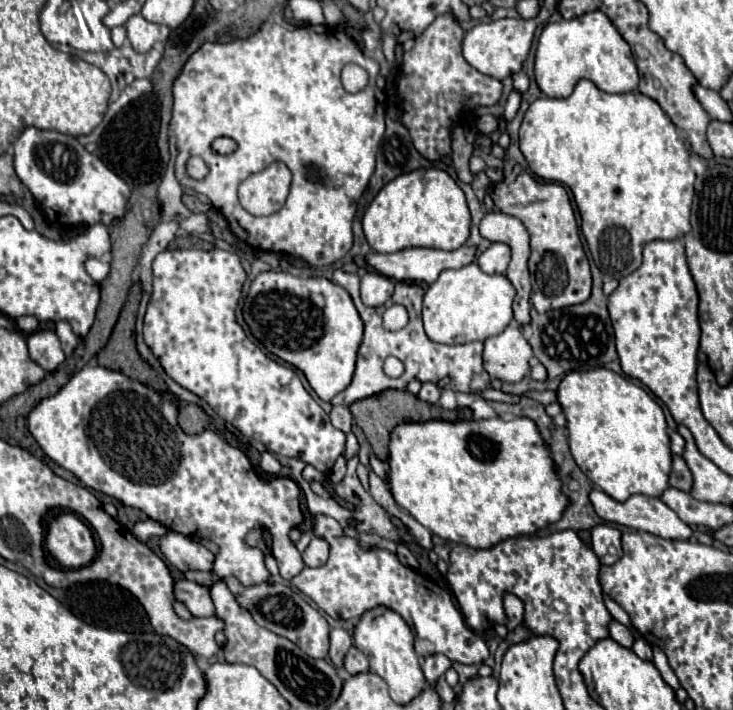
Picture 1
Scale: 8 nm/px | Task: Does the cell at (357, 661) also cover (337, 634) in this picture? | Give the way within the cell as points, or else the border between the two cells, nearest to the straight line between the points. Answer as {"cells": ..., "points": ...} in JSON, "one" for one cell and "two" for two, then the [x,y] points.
{"cells":"two","points":[[345,673],[344,661],[346,655],[349,653],[349,650],[354,645]]}

